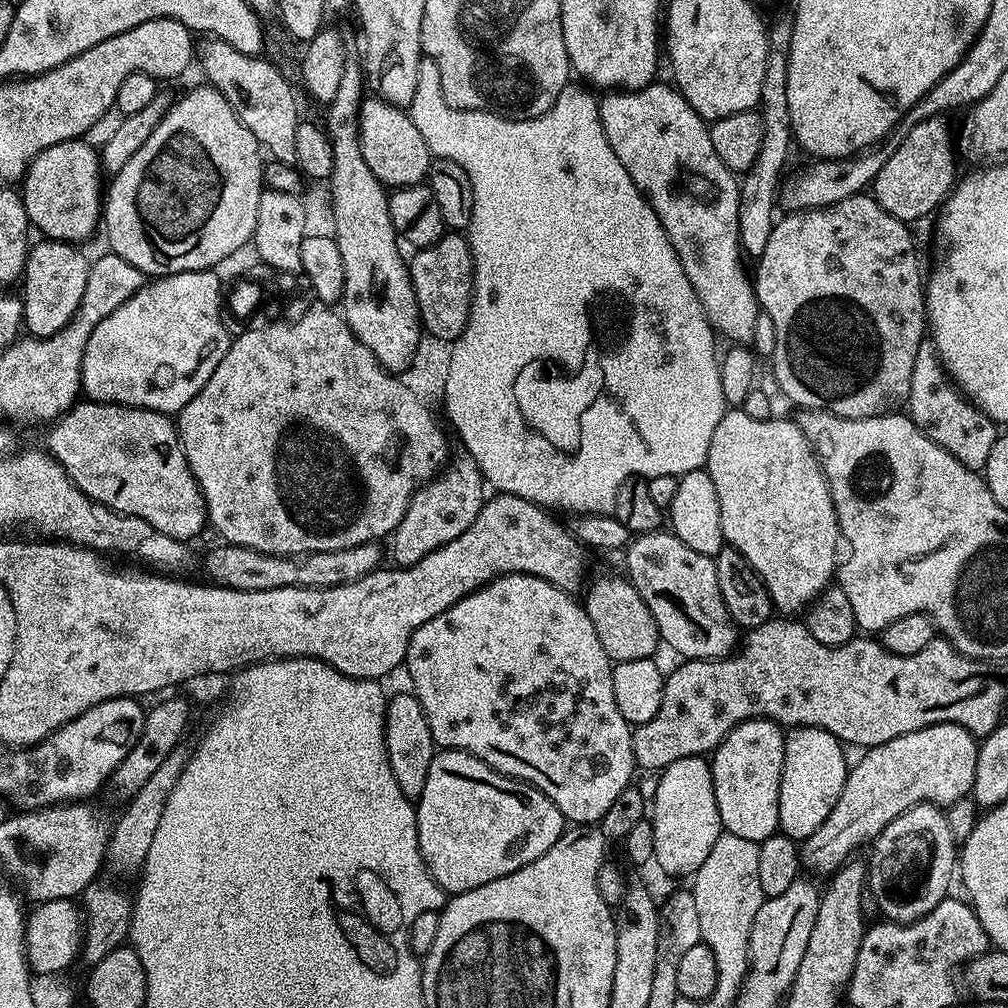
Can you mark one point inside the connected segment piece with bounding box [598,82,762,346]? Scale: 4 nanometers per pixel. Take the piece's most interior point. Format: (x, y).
(665, 145)

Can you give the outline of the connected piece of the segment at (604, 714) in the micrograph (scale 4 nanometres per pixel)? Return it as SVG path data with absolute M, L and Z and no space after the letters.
M522 574L497 576L477 592L472 592L466 598L454 602L454 606L442 610L442 614L430 618L430 622L414 630L408 643L406 669L408 668L408 676L412 679L411 691L418 698L426 714L426 722L430 726L432 741L435 742L437 749L468 752L472 756L477 756L495 772L511 776L513 780L522 780L537 788L542 794L546 794L546 798L550 798L550 802L558 806L565 821L576 826L592 826L607 817L614 802L618 802L620 795L633 783L632 771L637 771L638 765L632 749L633 725L629 724L626 718L622 718L622 710L618 710L618 702L614 702L613 660L602 648L597 631L587 616L585 605L579 599L576 601L576 598L575 595L563 592L558 586L537 576Z

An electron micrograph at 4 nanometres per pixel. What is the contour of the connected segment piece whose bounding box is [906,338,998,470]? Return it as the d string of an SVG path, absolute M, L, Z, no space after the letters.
M928 338L918 346L918 354L914 358L914 374L910 374L906 415L915 422L922 434L926 434L926 438L930 438L930 442L942 446L942 450L958 458L962 466L973 470L982 470L986 466L986 458L990 458L990 450L998 435L998 425L986 413L978 410L953 384L951 376L940 363L936 347Z

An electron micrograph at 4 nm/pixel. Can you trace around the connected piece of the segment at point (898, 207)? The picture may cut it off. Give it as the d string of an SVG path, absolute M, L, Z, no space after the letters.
M935 116L914 126L914 130L902 138L898 150L894 150L890 162L878 170L878 178L874 178L870 195L876 199L878 206L882 206L882 210L886 210L886 214L894 214L894 218L905 222L913 222L930 215L932 211L933 215L943 205L957 179L956 168L952 165L954 132L948 129L946 121Z

